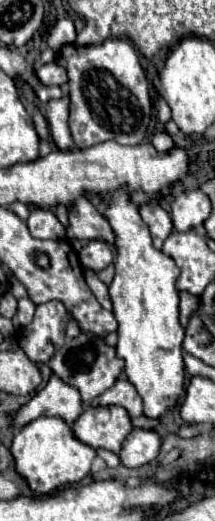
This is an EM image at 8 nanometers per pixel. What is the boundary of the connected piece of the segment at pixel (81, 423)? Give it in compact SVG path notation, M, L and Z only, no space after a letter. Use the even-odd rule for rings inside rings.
M121 406L87 408L73 424L73 432L79 440L91 448L105 448L115 454L119 454L121 444L131 428L133 424L129 412Z

